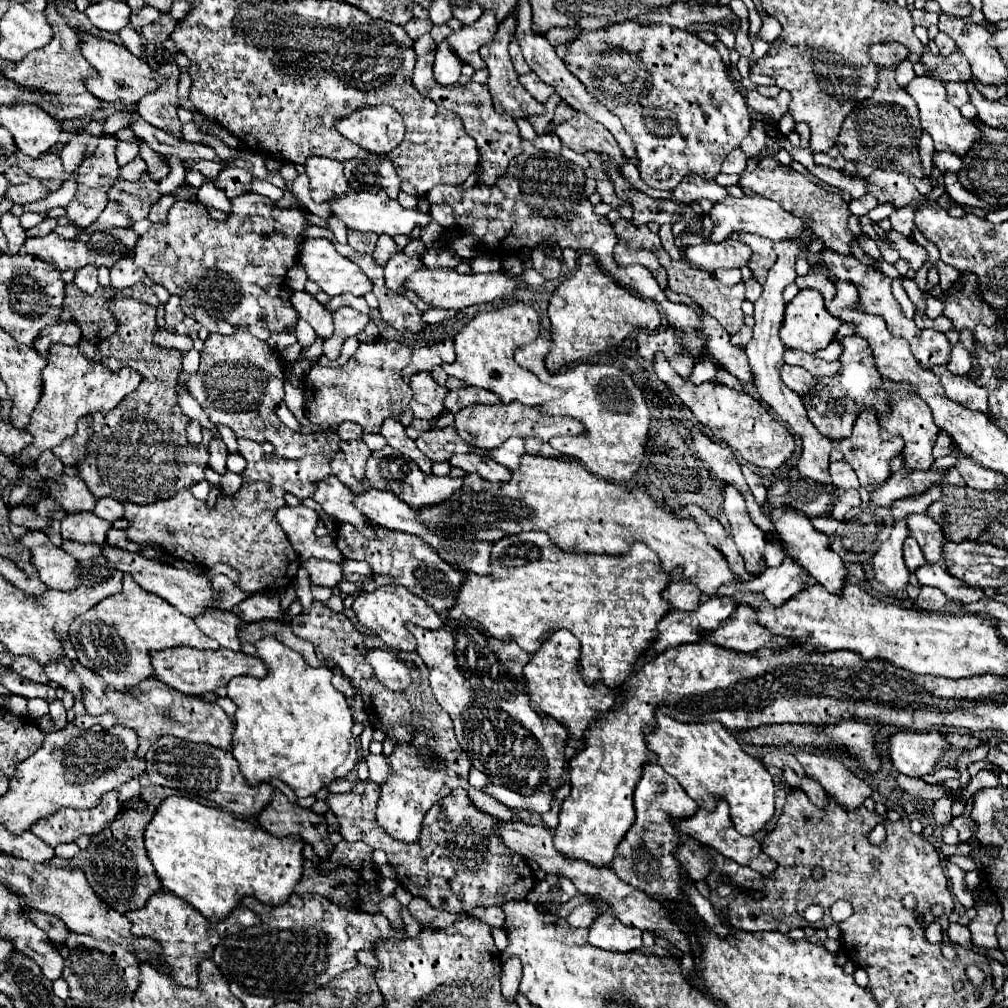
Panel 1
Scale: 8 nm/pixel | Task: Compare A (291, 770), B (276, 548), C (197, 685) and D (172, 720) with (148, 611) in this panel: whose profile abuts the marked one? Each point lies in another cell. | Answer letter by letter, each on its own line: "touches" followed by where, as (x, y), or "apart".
A: apart
B: apart
C: touches (173, 647)
D: touches (112, 685)

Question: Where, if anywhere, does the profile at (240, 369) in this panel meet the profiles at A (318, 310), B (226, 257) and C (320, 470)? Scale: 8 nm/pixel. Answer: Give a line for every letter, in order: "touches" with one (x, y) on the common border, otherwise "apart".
A: apart
B: touches (240, 331)
C: touches (302, 456)

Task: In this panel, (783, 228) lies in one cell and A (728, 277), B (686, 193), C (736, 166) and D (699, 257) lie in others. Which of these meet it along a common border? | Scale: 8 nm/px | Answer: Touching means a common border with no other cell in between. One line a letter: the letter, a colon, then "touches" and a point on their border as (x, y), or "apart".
A: apart
B: touches (722, 201)
C: apart
D: touches (719, 241)

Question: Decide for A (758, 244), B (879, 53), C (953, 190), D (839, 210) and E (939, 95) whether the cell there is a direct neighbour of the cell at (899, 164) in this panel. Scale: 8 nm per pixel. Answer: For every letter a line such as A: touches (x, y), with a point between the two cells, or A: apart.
A: apart
B: touches (886, 67)
C: apart
D: apart
E: touches (915, 104)

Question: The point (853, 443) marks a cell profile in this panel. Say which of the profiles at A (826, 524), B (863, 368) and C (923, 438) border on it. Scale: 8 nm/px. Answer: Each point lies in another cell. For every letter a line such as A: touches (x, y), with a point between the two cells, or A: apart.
A: apart
B: touches (855, 419)
C: touches (892, 438)

